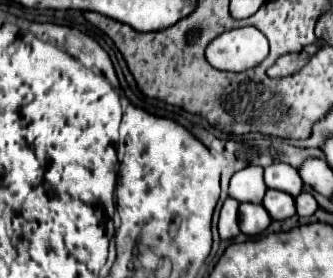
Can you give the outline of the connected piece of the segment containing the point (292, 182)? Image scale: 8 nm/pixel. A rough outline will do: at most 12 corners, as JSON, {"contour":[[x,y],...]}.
{"contour":[[289,164],[267,166],[267,188],[299,196],[299,172]]}

